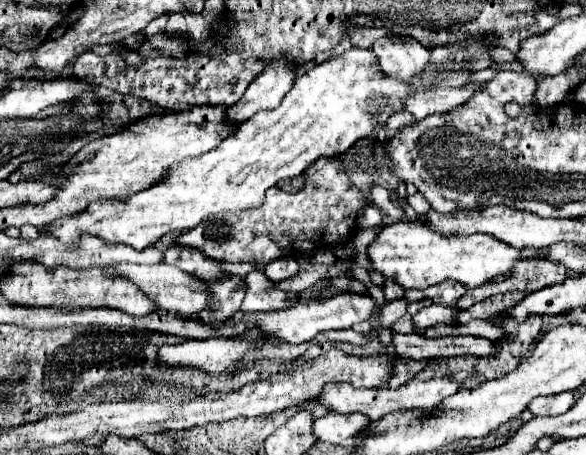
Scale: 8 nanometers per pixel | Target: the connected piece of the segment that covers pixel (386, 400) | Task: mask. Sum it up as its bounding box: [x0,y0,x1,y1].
[320,378,460,420]

